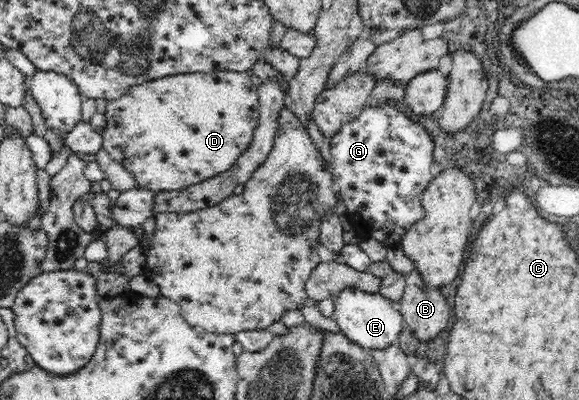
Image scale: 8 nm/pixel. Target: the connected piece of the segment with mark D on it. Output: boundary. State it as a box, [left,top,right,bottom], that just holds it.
[102,70,260,192]

